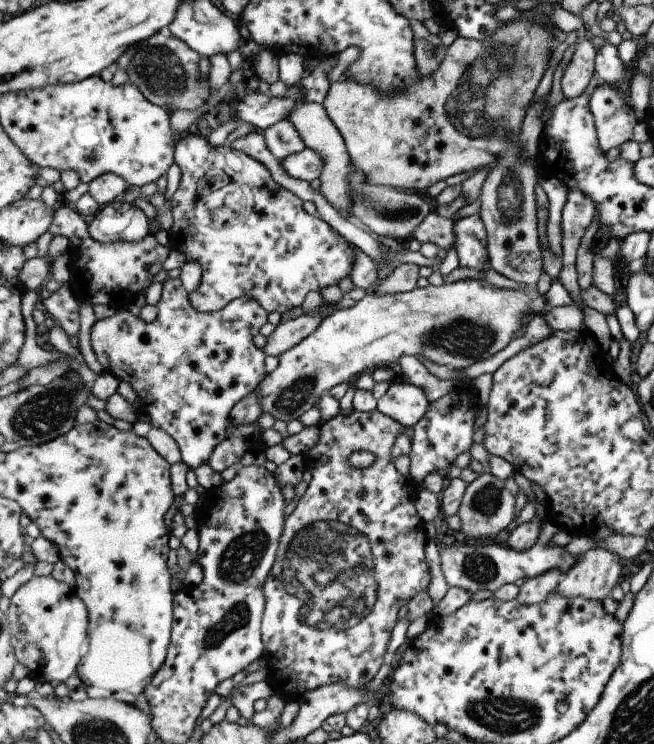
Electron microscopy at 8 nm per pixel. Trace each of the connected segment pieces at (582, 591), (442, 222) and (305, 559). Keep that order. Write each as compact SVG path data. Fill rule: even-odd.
M593 548L563 574L556 592L565 598L585 597L604 601L619 584L624 562L609 548Z
M433 212L416 228L413 237L419 243L432 242L448 251L455 248L455 223L451 217Z
M354 410L349 415L343 414L331 418L329 422L320 423L321 438L319 444L309 448L311 460L310 472L312 478L308 483L305 493L299 499L295 510L288 516L285 530L277 553L276 563L272 574L269 575L268 582L265 583L264 593L266 598L266 608L262 624L262 636L264 637L266 648L265 662L273 678L274 683L285 698L299 700L307 692L313 692L321 686L329 684L345 683L351 688L365 688L369 682L375 678L379 668L386 663L389 656L389 642L392 639L393 629L399 620L399 610L411 602L413 596L417 596L421 590L426 590L431 582L431 570L427 564L427 530L425 521L419 516L416 504L420 496L420 488L416 480L411 476L403 476L391 458L391 450L395 446L395 440L406 432L405 426L393 420L390 416L385 416L383 412L374 410L373 412L363 412ZM355 450L371 451L375 456L374 462L366 468L354 468L349 464L349 456Z

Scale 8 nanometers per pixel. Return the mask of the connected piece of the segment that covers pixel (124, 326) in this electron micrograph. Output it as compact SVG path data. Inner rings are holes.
M171 278L164 283L154 321L143 322L120 305L114 315L93 324L91 346L103 371L129 381L139 396L141 413L149 416L151 426L162 428L175 439L183 461L198 473L199 468L209 462L217 446L227 440L233 407L245 395L253 394L268 375L265 370L267 354L253 342L263 325L267 324L267 314L261 303L249 296L235 299L217 312L199 312L193 308L181 278Z

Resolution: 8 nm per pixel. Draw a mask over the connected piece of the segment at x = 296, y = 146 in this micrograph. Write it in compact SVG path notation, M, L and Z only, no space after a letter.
M289 119L281 120L265 129L265 138L273 156L281 162L288 156L299 154L305 150L305 142L299 131Z

